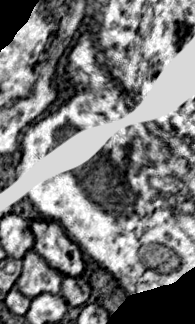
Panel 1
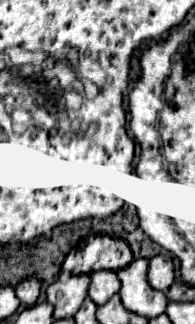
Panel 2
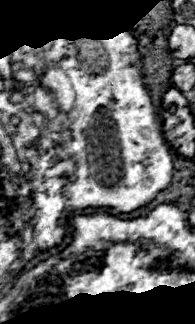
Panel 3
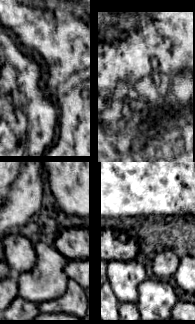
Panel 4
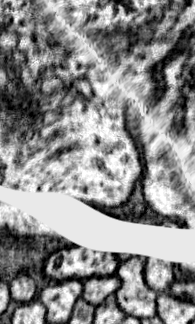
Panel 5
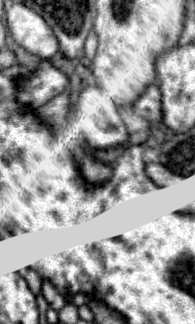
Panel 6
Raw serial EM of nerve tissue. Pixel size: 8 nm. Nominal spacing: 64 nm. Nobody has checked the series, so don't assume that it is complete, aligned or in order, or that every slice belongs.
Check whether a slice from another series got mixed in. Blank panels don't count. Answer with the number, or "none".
6

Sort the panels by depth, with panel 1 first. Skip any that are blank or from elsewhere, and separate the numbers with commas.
1, 3, 5, 4, 2

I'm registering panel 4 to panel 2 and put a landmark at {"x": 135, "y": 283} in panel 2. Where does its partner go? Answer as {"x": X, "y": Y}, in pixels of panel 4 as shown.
{"x": 50, "y": 269}

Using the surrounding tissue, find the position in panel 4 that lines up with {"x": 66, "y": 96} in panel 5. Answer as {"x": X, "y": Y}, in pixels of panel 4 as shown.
{"x": 122, "y": 131}

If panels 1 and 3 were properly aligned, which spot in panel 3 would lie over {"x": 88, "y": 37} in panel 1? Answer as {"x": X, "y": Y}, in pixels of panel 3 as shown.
{"x": 38, "y": 255}

